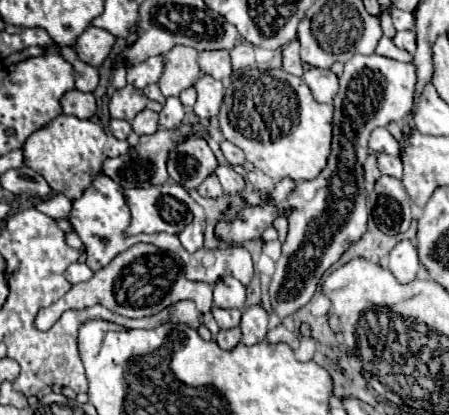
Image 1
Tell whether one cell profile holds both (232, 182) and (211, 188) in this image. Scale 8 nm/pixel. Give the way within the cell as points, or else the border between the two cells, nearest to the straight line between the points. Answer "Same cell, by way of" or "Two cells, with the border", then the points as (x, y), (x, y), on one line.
Two cells, with the border (215, 173), (219, 177), (222, 187), (224, 188), (224, 191), (226, 193)

